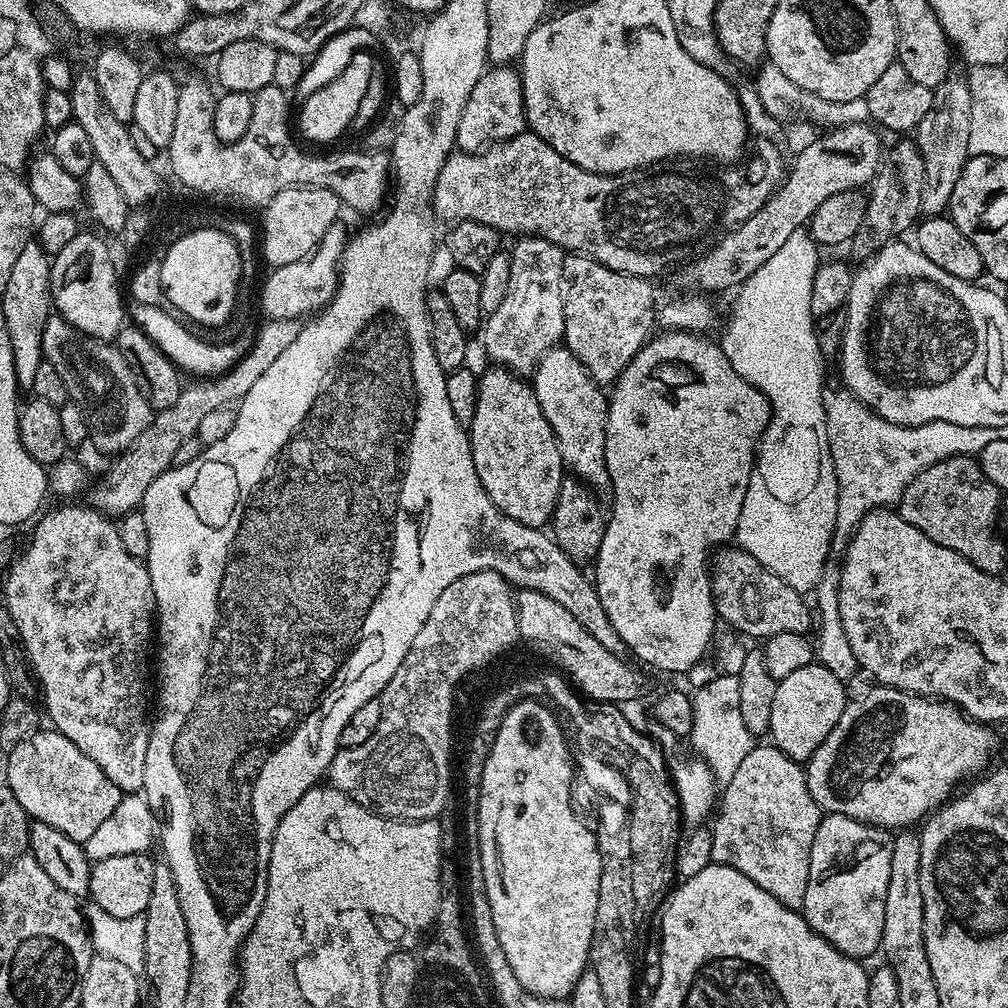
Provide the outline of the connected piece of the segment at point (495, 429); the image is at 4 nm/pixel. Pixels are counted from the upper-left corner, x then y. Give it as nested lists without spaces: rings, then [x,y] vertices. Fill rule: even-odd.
[[[492,366],[489,372],[480,372],[478,376],[478,387],[476,389],[476,409],[474,410],[474,418],[470,425],[470,439],[472,442],[472,457],[474,458],[474,466],[478,470],[478,478],[482,482],[482,486],[486,490],[486,494],[490,494],[490,498],[494,502],[494,506],[503,516],[509,516],[531,528],[544,528],[552,519],[552,511],[556,509],[558,502],[558,490],[562,486],[562,482],[566,478],[566,469],[564,467],[564,459],[558,450],[558,442],[554,438],[554,430],[550,430],[550,422],[546,418],[546,414],[542,414],[542,406],[538,402],[535,392],[532,390],[531,383],[527,379],[521,378],[517,373],[509,371],[505,367]]]

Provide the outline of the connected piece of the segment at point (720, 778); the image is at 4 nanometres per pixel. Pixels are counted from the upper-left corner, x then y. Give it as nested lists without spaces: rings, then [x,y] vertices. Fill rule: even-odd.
[[[713,675],[712,681],[703,688],[695,689],[692,696],[692,709],[694,710],[694,726],[690,737],[690,748],[701,760],[708,763],[712,777],[717,785],[723,786],[734,778],[738,766],[742,766],[746,754],[754,746],[754,738],[750,730],[746,730],[746,722],[742,722],[742,709],[738,707],[739,675],[720,676]]]

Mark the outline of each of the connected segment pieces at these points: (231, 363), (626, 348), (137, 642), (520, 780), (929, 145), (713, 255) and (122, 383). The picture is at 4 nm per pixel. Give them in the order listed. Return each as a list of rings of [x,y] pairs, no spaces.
[[[136,304],[133,309],[133,312],[132,309],[130,312],[131,319],[132,316],[134,318],[133,323],[142,328],[143,332],[158,345],[164,354],[175,362],[178,368],[198,374],[194,376],[202,378],[219,376],[239,365],[241,358],[244,357],[245,359],[252,350],[254,336],[251,331],[242,333],[232,344],[218,346],[196,338],[184,325],[180,324],[182,322],[169,309],[161,305]]]
[[[568,254],[564,258],[563,343],[586,366],[590,378],[601,386],[615,385],[626,366],[642,350],[658,324],[658,303],[653,281],[602,266],[589,256]]]
[[[64,502],[61,508],[56,508],[52,512],[52,528],[54,534],[50,533],[50,520],[41,515],[35,521],[36,529],[32,532],[32,537],[28,540],[28,545],[24,548],[24,553],[17,555],[8,568],[4,581],[4,600],[8,603],[6,609],[11,623],[16,626],[16,635],[26,653],[26,659],[42,689],[42,700],[44,696],[43,711],[48,711],[48,716],[52,719],[51,727],[57,732],[61,732],[90,762],[94,762],[114,782],[114,786],[120,788],[121,793],[136,794],[144,787],[146,778],[146,748],[148,746],[148,734],[150,731],[150,716],[148,720],[148,647],[154,644],[154,621],[157,619],[156,599],[154,598],[154,586],[150,582],[148,565],[143,559],[134,557],[125,549],[120,537],[120,529],[109,517],[97,511],[91,506],[83,503]]]
[[[515,704],[500,719],[496,737],[493,740],[489,757],[486,758],[482,778],[480,779],[480,797],[477,806],[477,838],[480,842],[482,877],[485,878],[486,898],[489,899],[490,913],[493,914],[496,939],[506,952],[509,965],[518,978],[525,992],[546,1000],[559,1001],[560,996],[567,997],[579,982],[579,978],[590,964],[592,935],[598,910],[600,887],[596,885],[596,852],[592,849],[592,836],[572,820],[572,812],[568,812],[568,756],[564,756],[564,744],[560,744],[560,732],[556,732],[556,724],[552,724],[552,716],[544,712],[544,708],[536,708],[536,704]]]
[[[945,75],[944,81],[932,91],[930,110],[914,129],[914,141],[923,158],[925,182],[921,192],[921,213],[923,215],[943,215],[947,211],[954,186],[970,158],[968,135],[972,129],[972,95],[967,79],[963,75]]]
[[[868,122],[843,123],[825,132],[828,133],[821,140],[810,141],[797,154],[792,173],[783,177],[782,183],[757,212],[750,214],[750,218],[736,228],[725,231],[712,252],[705,251],[699,257],[701,260],[697,259],[687,269],[689,278],[696,280],[701,291],[713,294],[739,287],[754,274],[754,270],[758,270],[758,266],[762,266],[762,262],[770,262],[789,238],[811,221],[814,210],[818,210],[826,198],[871,185],[882,164],[881,133]]]
[[[53,314],[44,327],[42,350],[44,360],[65,379],[69,401],[84,408],[90,444],[100,452],[128,451],[153,420],[154,409],[115,343],[82,334],[59,314]]]

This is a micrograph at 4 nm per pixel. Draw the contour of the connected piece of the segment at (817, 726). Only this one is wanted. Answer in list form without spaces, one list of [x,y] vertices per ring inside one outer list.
[[[818,662],[802,666],[802,670],[794,670],[794,674],[779,680],[774,694],[774,710],[770,710],[768,732],[772,736],[771,743],[791,760],[808,761],[814,750],[826,742],[826,734],[838,726],[838,718],[842,718],[846,703],[844,688],[845,681],[830,674],[830,670]]]

